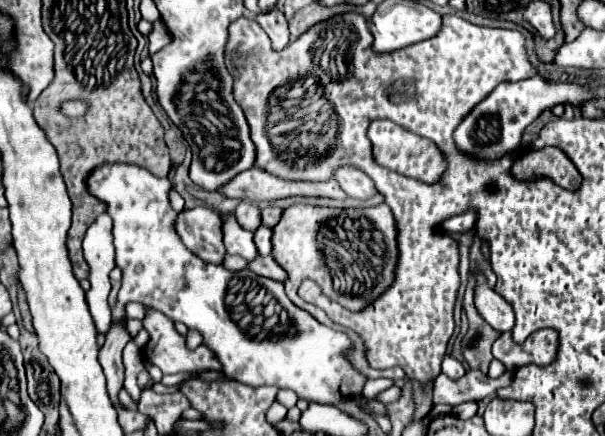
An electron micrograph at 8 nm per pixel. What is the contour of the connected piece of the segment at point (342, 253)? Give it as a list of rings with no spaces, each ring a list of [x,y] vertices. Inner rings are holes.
[[[380,203],[376,207],[364,207],[364,209],[332,209],[332,207],[314,207],[314,205],[292,205],[284,211],[280,223],[274,227],[272,235],[272,255],[276,261],[280,261],[280,267],[288,273],[288,281],[284,283],[288,299],[308,311],[312,317],[316,317],[320,323],[333,322],[324,311],[314,305],[304,303],[298,297],[298,287],[302,279],[314,279],[322,287],[326,295],[330,295],[334,301],[348,309],[364,309],[364,305],[370,305],[388,285],[394,277],[396,267],[396,223],[388,209],[388,205]]]

